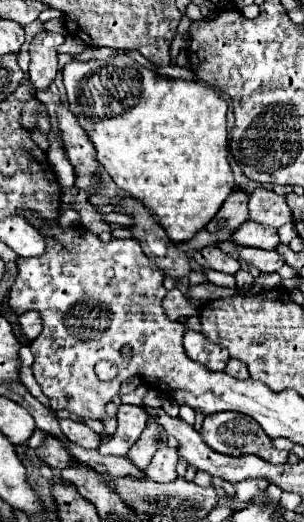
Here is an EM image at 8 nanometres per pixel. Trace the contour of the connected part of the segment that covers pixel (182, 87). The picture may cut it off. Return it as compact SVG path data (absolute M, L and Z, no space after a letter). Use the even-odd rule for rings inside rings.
M129 56L89 62L73 60L63 68L63 84L69 110L93 142L105 172L121 190L141 200L159 218L173 242L191 240L235 188L227 154L227 102L207 84L153 74Z

